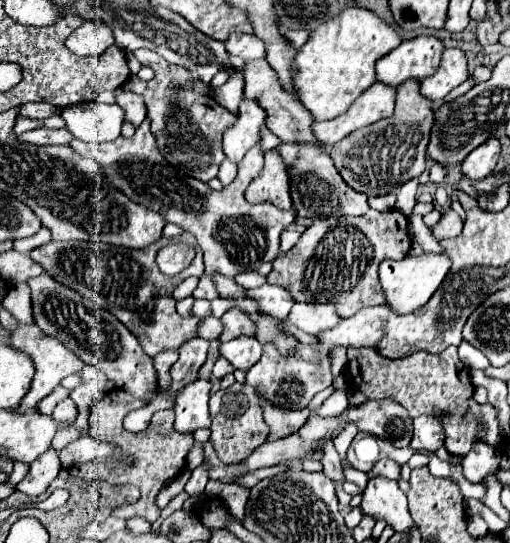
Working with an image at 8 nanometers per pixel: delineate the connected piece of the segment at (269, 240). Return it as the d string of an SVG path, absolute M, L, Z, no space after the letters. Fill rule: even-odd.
M145 120L133 138L119 136L113 142L99 144L93 156L101 168L105 178L119 188L127 198L147 206L149 210L159 212L167 222L189 230L199 240L201 250L205 252L205 274L199 280L199 286L193 292L193 298L213 300L217 296L215 284L211 280L213 272L219 272L227 278L257 270L263 262L273 262L279 256L279 236L281 232L295 222L295 214L291 210L279 210L269 202L263 204L249 204L243 198L245 188L249 182L259 174L263 168L263 150L261 142L257 142L245 158L237 164L237 178L225 186L221 192L211 190L207 184L187 178L175 172L171 164L163 160L157 150L155 136L149 130L149 120Z

